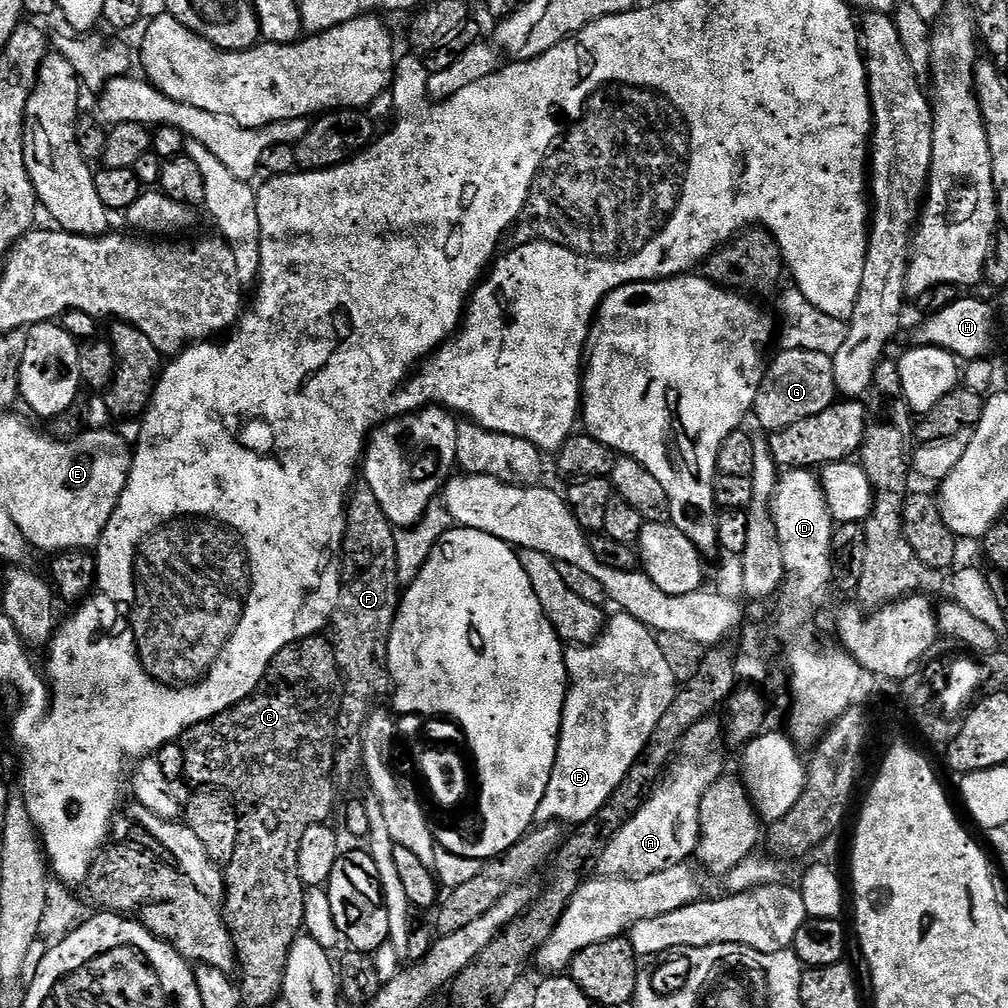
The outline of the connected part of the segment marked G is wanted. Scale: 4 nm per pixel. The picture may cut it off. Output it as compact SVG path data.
M804 349L781 351L780 357L763 373L764 381L759 381L754 401L754 413L760 424L769 433L779 432L786 426L794 426L802 418L817 416L832 407L838 389L832 377L832 362L821 353L807 352Z

